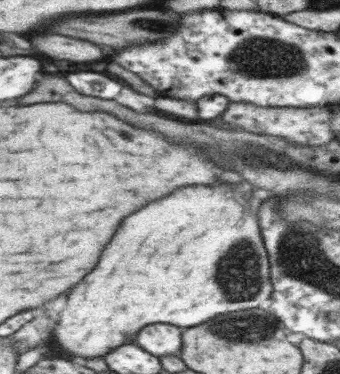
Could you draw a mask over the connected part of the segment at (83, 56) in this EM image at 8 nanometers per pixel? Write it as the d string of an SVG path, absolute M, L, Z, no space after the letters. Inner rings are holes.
M38 34L38 38L34 38L34 44L52 58L74 60L74 62L96 62L104 56L114 54L114 48L110 46L98 46L94 42L60 34Z

